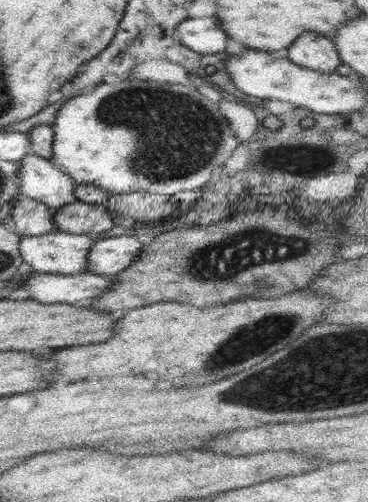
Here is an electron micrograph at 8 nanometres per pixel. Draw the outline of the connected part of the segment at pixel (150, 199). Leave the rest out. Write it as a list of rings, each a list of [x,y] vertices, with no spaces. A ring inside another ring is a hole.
[[[138,191],[128,194],[112,195],[105,207],[113,215],[130,218],[136,222],[152,221],[170,214],[175,208],[175,197],[152,194],[150,191]]]

